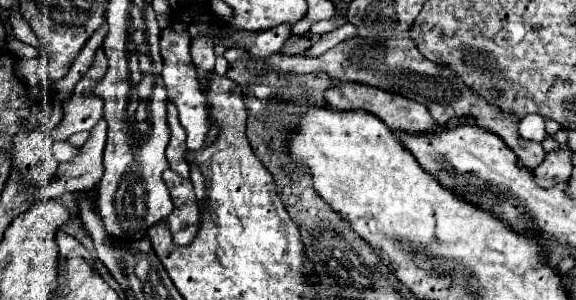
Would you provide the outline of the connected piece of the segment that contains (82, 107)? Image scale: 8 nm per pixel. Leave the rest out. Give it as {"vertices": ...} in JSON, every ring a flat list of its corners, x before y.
{"vertices":[[101,48,97,50,97,58,93,62,95,66,89,68,87,74,75,84,69,102,63,104,63,118,57,130,51,132,51,138,55,138,55,142,67,140,75,132,91,130,91,126,95,126,103,116,103,102,93,96,93,88,107,72,107,58]]}

